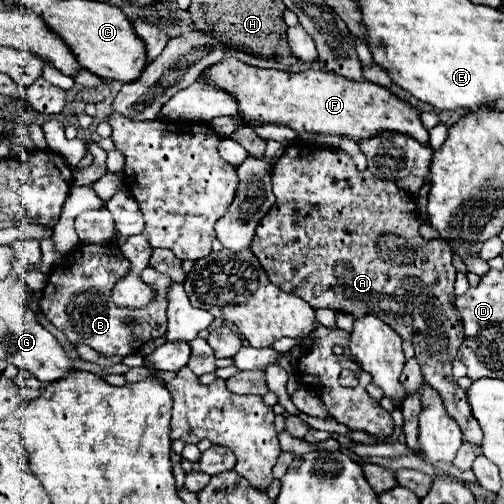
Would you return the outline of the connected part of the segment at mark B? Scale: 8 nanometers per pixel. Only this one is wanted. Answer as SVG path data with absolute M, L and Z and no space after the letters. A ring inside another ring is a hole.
M81 245L77 253L67 259L55 263L53 271L49 273L47 287L43 289L41 297L41 311L45 317L67 335L73 345L89 345L101 355L131 355L141 349L153 337L167 335L167 287L171 279L153 267L143 271L143 281L147 285L155 285L155 301L145 305L143 309L123 309L111 301L111 285L129 273L131 263L121 253L117 245ZM135 317L139 323L135 327L127 325L125 321Z

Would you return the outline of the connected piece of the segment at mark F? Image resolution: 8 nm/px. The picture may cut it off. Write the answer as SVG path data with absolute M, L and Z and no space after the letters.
M231 57L229 63L225 61L209 67L207 71L203 71L201 77L231 93L239 103L239 115L243 115L245 119L263 123L283 123L299 135L343 135L357 143L361 143L363 139L371 139L377 133L391 131L409 135L419 143L429 145L429 131L423 127L419 111L411 103L401 101L391 91L371 81L351 81L337 73L313 69L301 73L259 69L245 65L235 57Z

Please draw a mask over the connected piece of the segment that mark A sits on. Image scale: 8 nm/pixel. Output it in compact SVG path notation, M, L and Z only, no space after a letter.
M295 143L295 145L289 145L283 153L281 159L277 159L273 163L273 173L271 173L271 183L273 183L273 193L277 197L275 205L269 209L267 217L263 217L263 221L259 221L259 229L255 229L255 241L251 241L251 251L255 253L255 257L259 259L259 263L263 265L263 269L267 271L269 279L281 287L283 291L287 293L293 293L297 297L301 297L303 301L307 301L311 307L327 307L327 309L333 309L333 311L339 311L339 313L349 313L353 317L363 317L367 313L379 317L381 321L385 321L387 325L391 325L399 335L401 339L407 339L413 343L415 347L415 359L419 361L421 365L421 373L425 377L425 381L439 391L439 395L443 397L443 403L445 403L445 409L447 413L459 423L461 431L463 431L463 439L473 443L473 449L475 453L479 455L481 453L481 429L479 429L479 423L475 421L473 413L471 413L471 407L467 405L467 393L465 389L461 389L457 385L457 381L453 379L451 375L451 363L457 355L457 349L459 345L463 343L463 325L461 325L461 317L459 317L459 311L455 309L455 291L453 291L453 283L455 283L455 267L451 263L451 247L447 245L447 241L443 239L431 239L431 241L425 241L419 233L419 219L417 219L417 205L415 205L415 199L409 191L403 191L399 189L393 181L381 181L377 179L371 171L359 171L355 161L341 149L319 149L317 145L309 145L309 143Z

